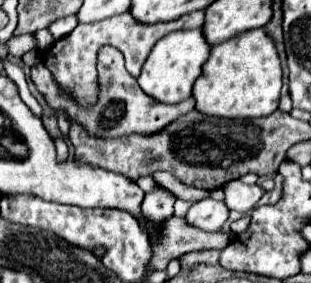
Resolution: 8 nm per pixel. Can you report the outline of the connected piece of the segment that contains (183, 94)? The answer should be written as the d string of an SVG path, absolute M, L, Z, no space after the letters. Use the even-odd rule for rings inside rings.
M189 30L189 32L173 32L165 36L161 42L157 42L143 64L141 76L137 78L141 90L163 104L177 104L181 100L187 100L191 96L193 82L201 74L201 66L205 64L209 56L209 44L205 42L201 30Z

